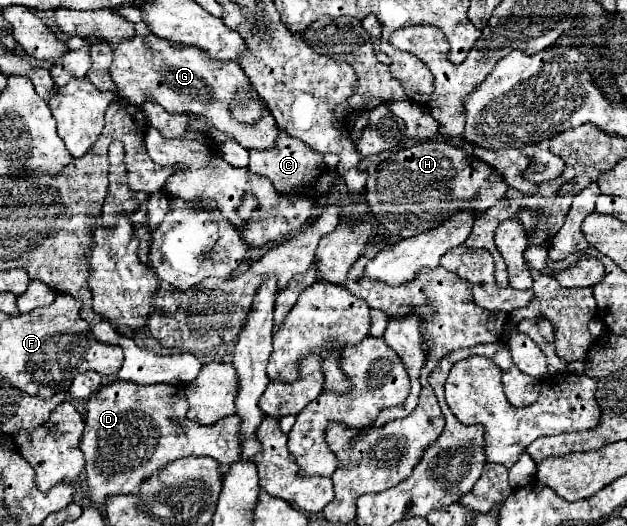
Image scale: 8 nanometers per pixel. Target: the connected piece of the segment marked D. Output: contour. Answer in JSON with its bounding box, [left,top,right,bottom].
[79,381,241,507]

